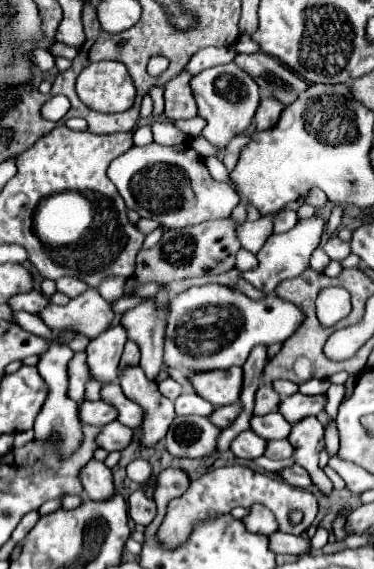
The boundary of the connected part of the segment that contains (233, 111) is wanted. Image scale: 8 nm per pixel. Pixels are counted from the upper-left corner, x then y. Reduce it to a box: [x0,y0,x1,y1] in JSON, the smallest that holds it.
[191,63,261,155]

